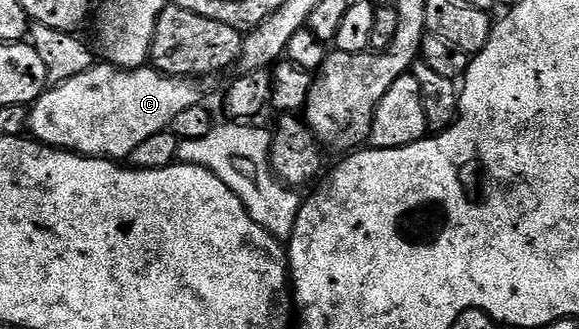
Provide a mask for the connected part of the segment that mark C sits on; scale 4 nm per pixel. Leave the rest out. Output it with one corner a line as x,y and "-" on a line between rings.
94,65
39,96
27,124
36,142
86,157
125,161
147,137
170,130
181,113
202,102
196,82
188,78
163,75
149,65
136,69
104,66

